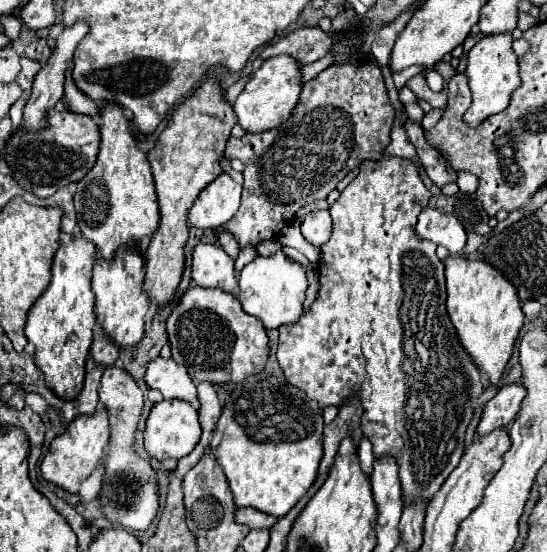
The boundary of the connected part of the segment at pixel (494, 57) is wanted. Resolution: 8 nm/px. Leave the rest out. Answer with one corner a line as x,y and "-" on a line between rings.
504,32
504,34
492,34
492,36
484,36
470,52
468,52
468,66
466,66
466,76
470,80
470,88
472,88
472,106
468,108
468,112
464,114
464,120
470,126
476,126
478,122
482,122
484,118
502,112
508,102
510,102
510,94
520,86
520,78
518,78
518,56
512,50
512,32

